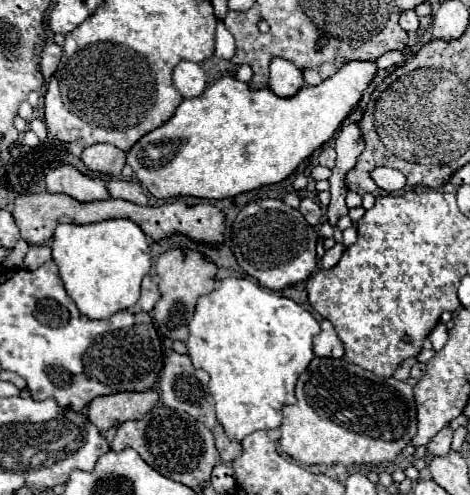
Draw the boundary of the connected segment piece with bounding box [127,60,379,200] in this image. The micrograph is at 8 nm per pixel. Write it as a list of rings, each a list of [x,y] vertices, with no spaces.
[[[351,60],[345,62],[337,74],[323,80],[317,86],[303,86],[295,96],[281,98],[269,88],[253,90],[249,84],[239,82],[235,76],[223,76],[197,98],[183,100],[175,114],[153,132],[145,134],[131,150],[127,164],[131,164],[137,180],[155,198],[173,196],[195,196],[207,200],[231,198],[267,184],[277,184],[285,180],[295,168],[309,158],[317,148],[329,142],[341,122],[359,104],[365,88],[377,76],[377,64],[371,60]]]

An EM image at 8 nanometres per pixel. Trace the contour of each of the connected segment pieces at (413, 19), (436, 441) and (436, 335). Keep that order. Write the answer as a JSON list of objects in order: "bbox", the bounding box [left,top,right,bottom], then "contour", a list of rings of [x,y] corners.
[{"bbox":[399,10,419,32],"contour":[[[405,10],[401,12],[401,18],[399,18],[399,24],[403,30],[407,32],[413,32],[419,28],[419,16],[415,14],[415,10]]]},{"bbox":[427,426,453,456],"contour":[[[445,426],[429,444],[427,444],[427,456],[443,456],[449,454],[451,450],[451,438],[453,438],[453,430],[449,426]]]},{"bbox":[429,324,449,352],"contour":[[[437,324],[435,330],[429,334],[429,340],[431,340],[435,352],[439,352],[439,350],[445,346],[447,338],[449,338],[449,330],[445,328],[445,324]]]}]

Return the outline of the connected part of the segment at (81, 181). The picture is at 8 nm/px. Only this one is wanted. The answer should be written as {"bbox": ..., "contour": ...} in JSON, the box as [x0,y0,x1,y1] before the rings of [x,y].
{"bbox":[45,164,109,202],"contour":[[[63,164],[55,170],[49,170],[45,176],[45,186],[47,192],[67,194],[79,202],[95,202],[109,198],[109,192],[101,178],[91,178],[71,164]]]}

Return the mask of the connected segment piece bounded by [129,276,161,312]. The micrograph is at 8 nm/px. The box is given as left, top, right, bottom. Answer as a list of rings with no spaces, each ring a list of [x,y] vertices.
[[[145,276],[143,278],[143,284],[141,284],[141,298],[139,298],[139,302],[133,306],[133,308],[129,308],[131,312],[151,312],[153,310],[153,306],[155,306],[155,302],[159,300],[159,288],[157,288],[157,284],[151,280],[151,276]]]

